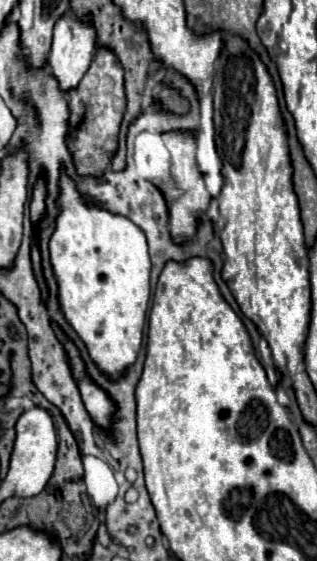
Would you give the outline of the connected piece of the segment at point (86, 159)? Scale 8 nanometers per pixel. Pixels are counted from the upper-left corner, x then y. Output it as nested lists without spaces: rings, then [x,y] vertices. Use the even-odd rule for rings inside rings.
[[[101,48],[95,52],[91,68],[83,76],[79,88],[69,92],[69,108],[71,108],[71,132],[73,132],[73,156],[79,174],[95,174],[103,172],[115,150],[117,150],[117,134],[119,124],[125,112],[125,90],[123,90],[123,72],[121,64],[113,60],[113,52]]]

